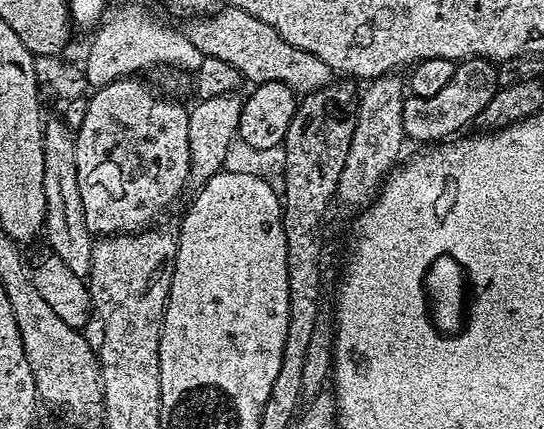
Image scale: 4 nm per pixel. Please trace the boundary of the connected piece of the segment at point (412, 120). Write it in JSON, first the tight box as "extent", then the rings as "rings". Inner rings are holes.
{"extent":[402,57,498,143],"rings":[[[471,57],[468,61],[457,64],[454,75],[450,78],[450,83],[446,83],[446,87],[442,87],[442,91],[438,91],[438,95],[430,95],[429,97],[405,96],[404,106],[402,107],[402,127],[404,128],[405,138],[409,142],[438,143],[443,139],[455,138],[461,131],[467,130],[464,128],[468,124],[471,126],[477,115],[486,107],[486,103],[490,103],[490,99],[494,99],[498,88],[496,69],[497,66],[493,62],[483,57]]]}

